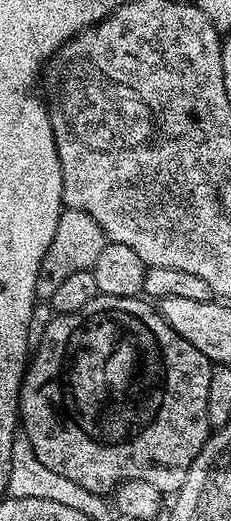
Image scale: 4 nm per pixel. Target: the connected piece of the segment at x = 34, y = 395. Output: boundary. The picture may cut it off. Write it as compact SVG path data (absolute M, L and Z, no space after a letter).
M97 294L84 308L67 314L54 314L50 323L44 328L44 336L37 339L28 358L25 374L22 376L22 387L18 393L18 421L20 428L32 440L32 452L36 452L36 460L52 468L59 476L80 484L80 488L88 488L88 492L109 495L120 482L128 480L148 480L164 496L173 496L184 484L184 476L188 476L188 468L192 468L192 460L204 448L206 439L212 433L208 420L208 380L212 363L207 360L184 336L180 336L164 320L161 309L150 306L145 297L125 298L124 296L108 296Z

